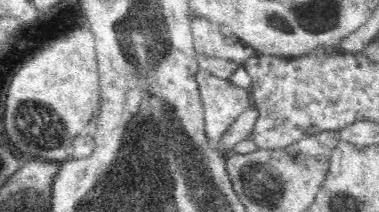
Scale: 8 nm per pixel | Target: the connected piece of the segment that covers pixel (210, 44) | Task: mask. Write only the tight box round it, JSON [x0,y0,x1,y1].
[191,17,256,65]

